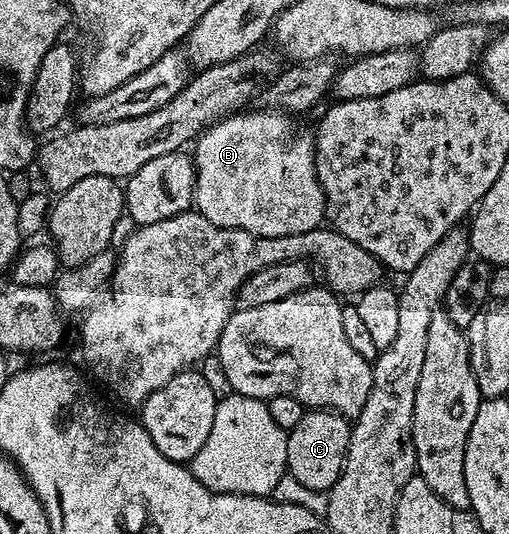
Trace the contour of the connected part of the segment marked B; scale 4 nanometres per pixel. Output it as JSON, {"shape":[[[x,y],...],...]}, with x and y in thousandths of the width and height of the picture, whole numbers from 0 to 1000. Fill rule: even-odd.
{"shape":[[[505,200],[499,212],[485,210],[489,208],[466,208],[456,215],[440,217],[432,225],[420,227],[385,258],[383,273],[387,272],[387,281],[377,281],[375,287],[379,307],[387,313],[387,348],[383,350],[383,365],[379,367],[385,397],[395,399],[407,410],[415,410],[415,418],[422,418],[430,425],[485,433],[493,440],[509,440],[511,444],[587,440],[595,433],[611,433],[625,427],[640,412],[639,367],[635,365],[635,350],[627,343],[623,322],[619,320],[615,257],[599,249],[583,249],[576,257],[578,221],[550,208],[538,208],[527,200]]]}

